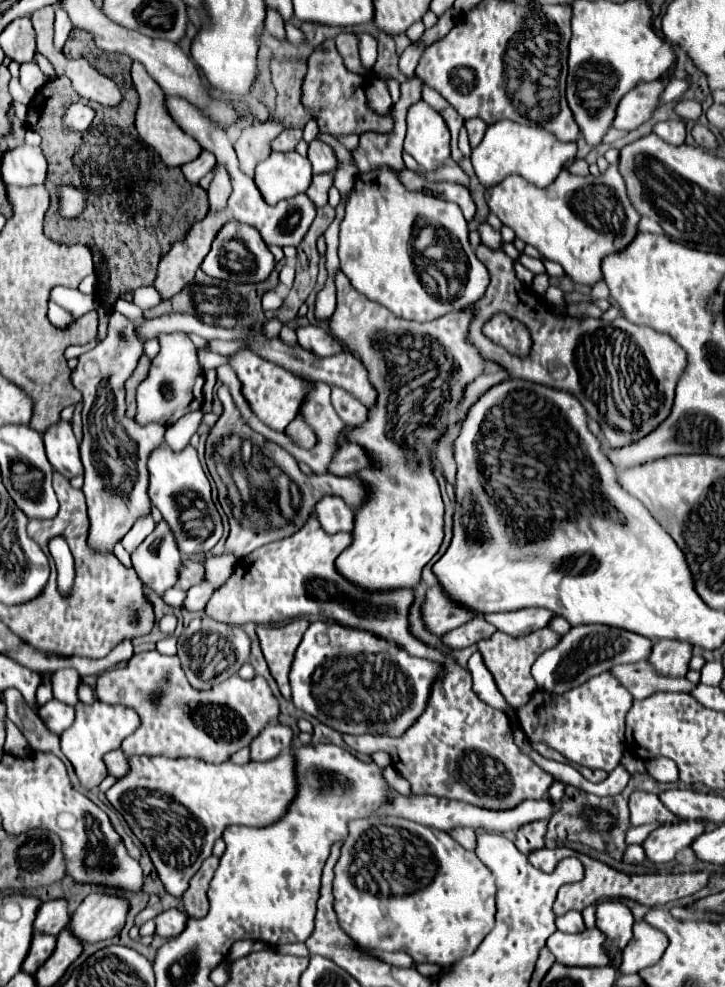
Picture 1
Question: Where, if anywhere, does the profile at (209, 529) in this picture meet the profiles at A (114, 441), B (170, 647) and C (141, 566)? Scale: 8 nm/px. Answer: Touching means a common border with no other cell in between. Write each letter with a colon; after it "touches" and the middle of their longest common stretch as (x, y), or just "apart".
A: touches (149, 474)
B: apart
C: touches (174, 537)

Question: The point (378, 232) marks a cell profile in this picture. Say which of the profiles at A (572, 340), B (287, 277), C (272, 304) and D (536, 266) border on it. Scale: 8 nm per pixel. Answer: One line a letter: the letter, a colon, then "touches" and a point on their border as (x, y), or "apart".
A: touches (489, 277)
B: apart
C: apart
D: apart

